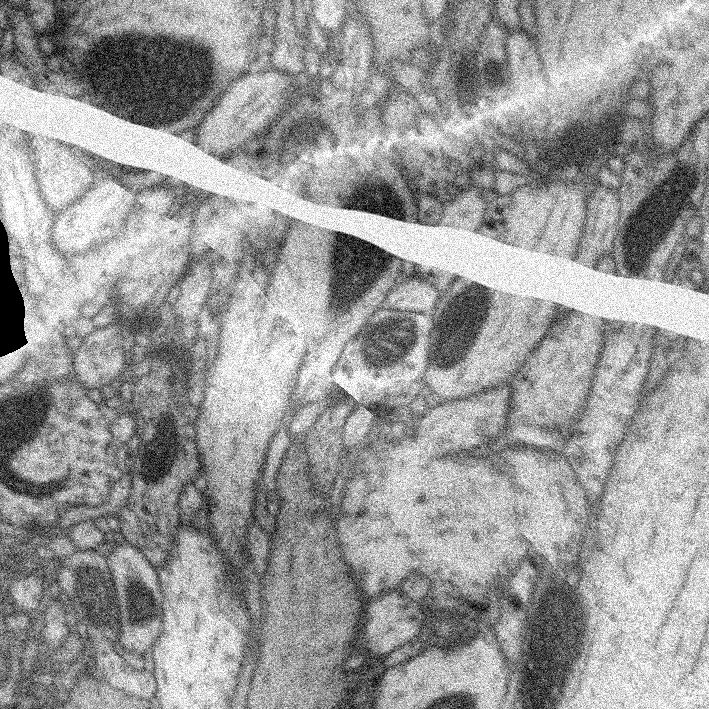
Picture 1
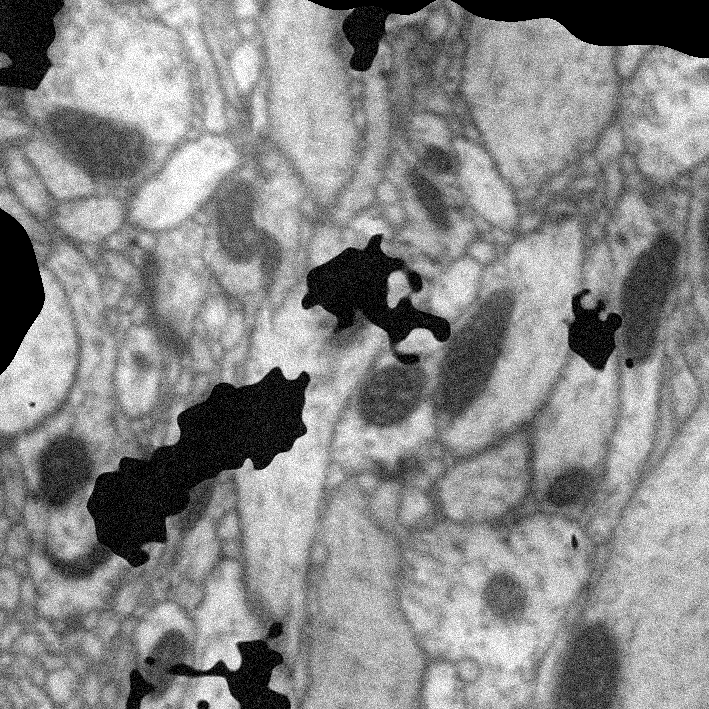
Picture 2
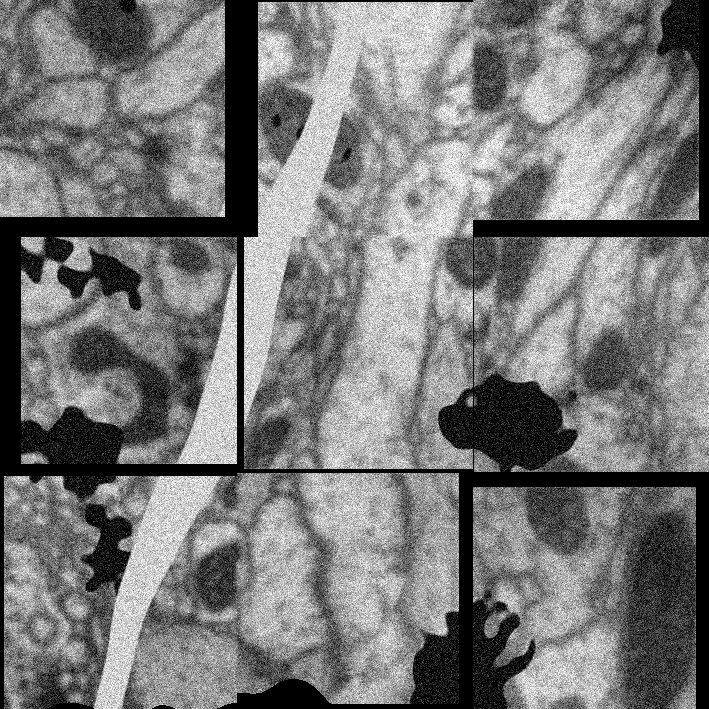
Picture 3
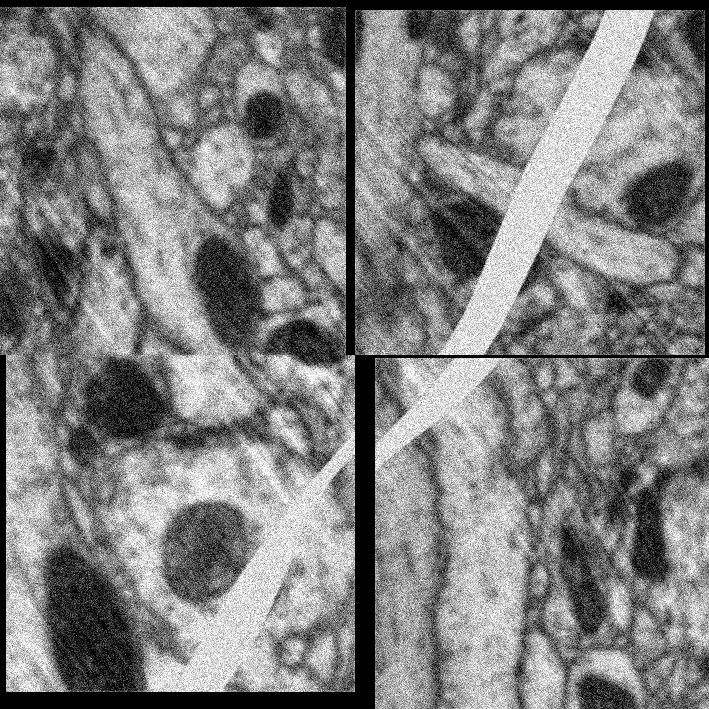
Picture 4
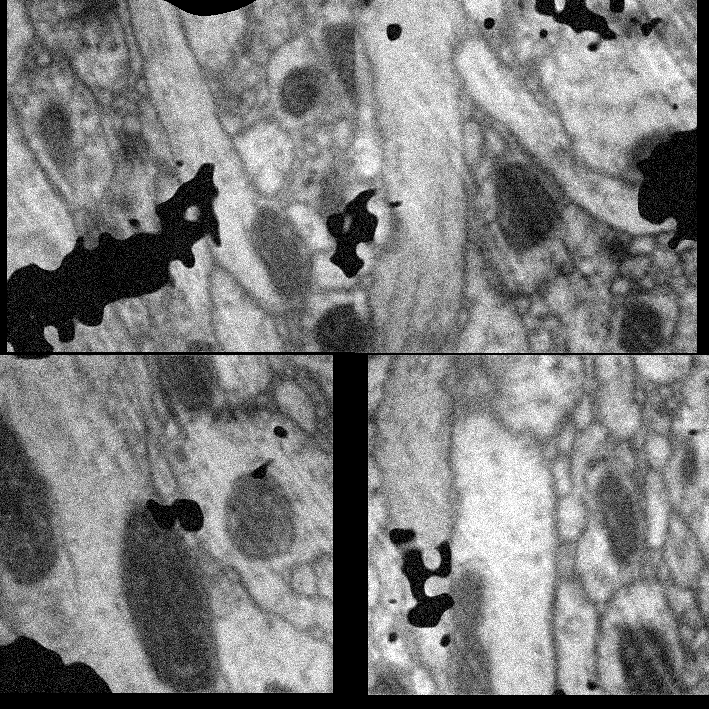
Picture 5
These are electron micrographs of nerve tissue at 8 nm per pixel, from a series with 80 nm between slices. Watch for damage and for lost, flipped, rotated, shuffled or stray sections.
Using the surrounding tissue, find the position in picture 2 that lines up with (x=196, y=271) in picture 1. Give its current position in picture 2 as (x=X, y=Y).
(x=213, y=307)

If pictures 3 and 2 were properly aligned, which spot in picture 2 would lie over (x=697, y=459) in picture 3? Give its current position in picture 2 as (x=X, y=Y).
(x=632, y=578)

